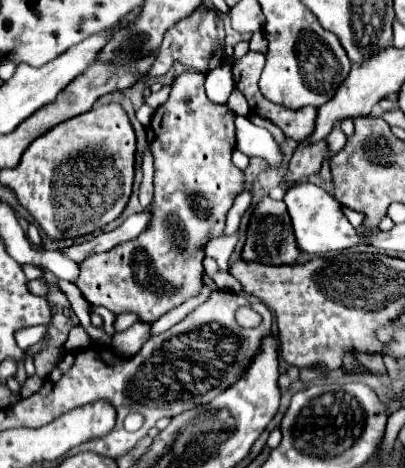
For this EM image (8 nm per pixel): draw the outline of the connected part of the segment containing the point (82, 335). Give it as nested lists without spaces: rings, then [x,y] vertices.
[[[77,325],[77,327],[73,327],[69,331],[69,339],[67,339],[67,343],[63,347],[65,347],[65,351],[73,353],[73,351],[81,351],[81,349],[85,349],[89,345],[91,345],[89,333],[83,329],[83,325]]]

